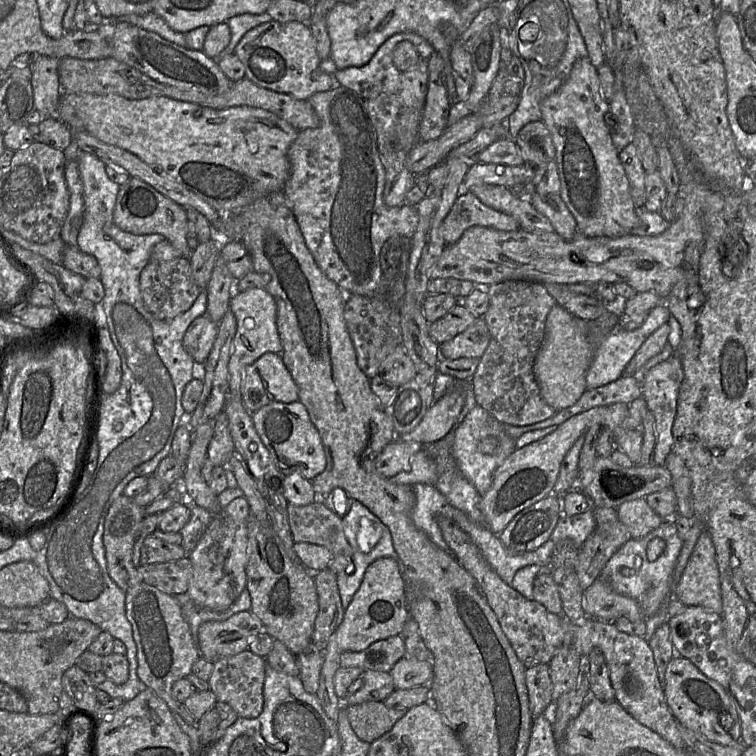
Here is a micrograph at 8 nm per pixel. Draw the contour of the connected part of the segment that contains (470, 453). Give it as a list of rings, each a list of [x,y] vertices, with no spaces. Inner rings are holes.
[[[475,404],[464,416],[455,430],[455,438],[452,446],[452,455],[455,459],[458,473],[466,478],[483,495],[490,487],[496,469],[516,449],[516,442],[506,433],[506,425],[495,418],[491,413],[479,404]],[[487,436],[496,437],[498,447],[491,454],[479,451],[480,440]]]

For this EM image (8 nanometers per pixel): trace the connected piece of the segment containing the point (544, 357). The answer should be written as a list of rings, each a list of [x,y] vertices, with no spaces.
[[[556,304],[545,323],[545,335],[533,364],[544,400],[556,411],[575,404],[586,390],[586,374],[595,351],[595,338],[621,326],[621,316],[607,311],[595,320],[582,320]]]

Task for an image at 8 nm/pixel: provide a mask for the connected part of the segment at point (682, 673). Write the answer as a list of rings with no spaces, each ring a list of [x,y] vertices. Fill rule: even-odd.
[[[675,655],[666,668],[662,684],[666,702],[682,726],[722,745],[732,745],[741,741],[741,721],[734,700],[689,659]]]

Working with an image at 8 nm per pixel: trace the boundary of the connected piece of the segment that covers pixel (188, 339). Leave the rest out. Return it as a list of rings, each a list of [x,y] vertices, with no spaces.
[[[204,314],[194,319],[187,328],[183,337],[183,346],[196,362],[204,363],[211,352],[217,334],[218,323]]]

